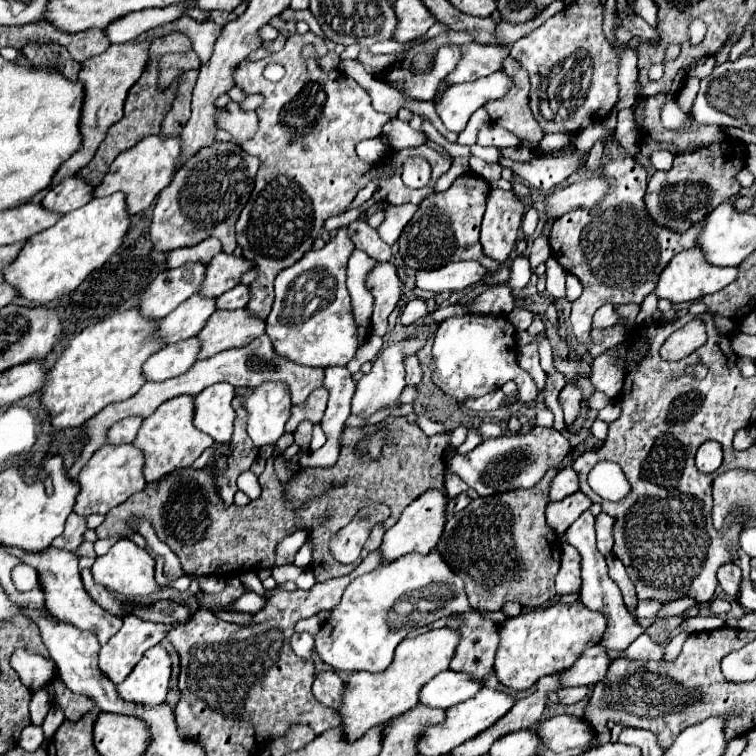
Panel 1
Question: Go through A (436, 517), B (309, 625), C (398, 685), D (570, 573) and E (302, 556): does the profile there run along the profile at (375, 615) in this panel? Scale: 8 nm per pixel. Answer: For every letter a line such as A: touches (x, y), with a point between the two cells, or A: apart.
A: touches (409, 553)
B: touches (320, 629)
C: touches (388, 666)
D: apart
E: apart

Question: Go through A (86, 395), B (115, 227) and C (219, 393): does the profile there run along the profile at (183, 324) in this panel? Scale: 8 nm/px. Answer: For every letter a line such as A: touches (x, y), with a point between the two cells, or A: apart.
A: touches (160, 334)
B: apart
C: apart

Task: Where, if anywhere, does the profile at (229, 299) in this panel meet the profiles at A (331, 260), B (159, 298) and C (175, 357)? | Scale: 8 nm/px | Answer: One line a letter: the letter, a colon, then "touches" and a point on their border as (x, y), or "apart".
A: apart
B: apart
C: apart

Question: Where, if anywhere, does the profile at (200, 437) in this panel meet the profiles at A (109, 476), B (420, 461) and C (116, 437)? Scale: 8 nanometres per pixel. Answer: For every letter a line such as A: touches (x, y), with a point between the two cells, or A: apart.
A: touches (144, 460)
B: touches (158, 478)
C: touches (137, 431)

